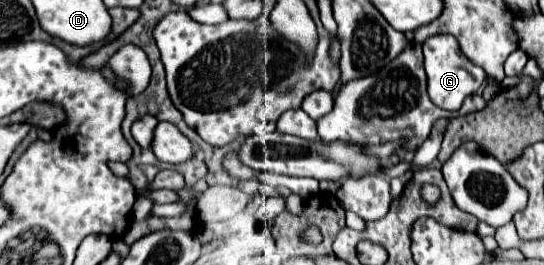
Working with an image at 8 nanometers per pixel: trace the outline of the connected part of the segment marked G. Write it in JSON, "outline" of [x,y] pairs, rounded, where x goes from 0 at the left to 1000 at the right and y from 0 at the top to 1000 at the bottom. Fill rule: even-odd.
{"outline":[[[807,125],[796,132],[789,147],[781,147],[778,170],[778,208],[781,208],[781,275],[785,275],[785,351],[796,374],[800,396],[825,411],[825,419],[840,419],[851,389],[851,374],[866,351],[873,351],[888,306],[892,306],[892,268],[884,268],[884,253],[869,245],[844,185],[844,162],[833,132],[822,125]]]}

